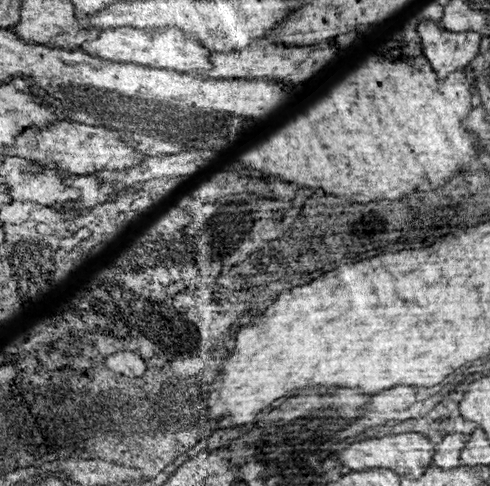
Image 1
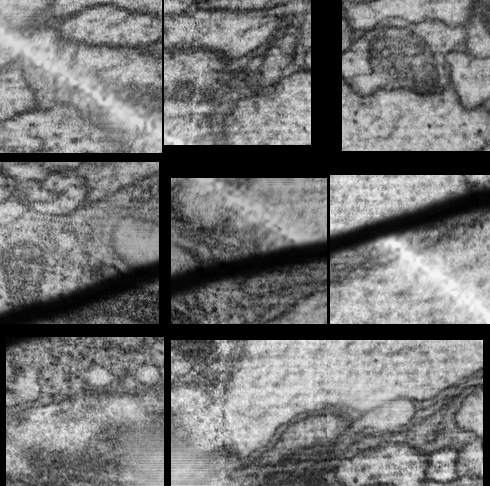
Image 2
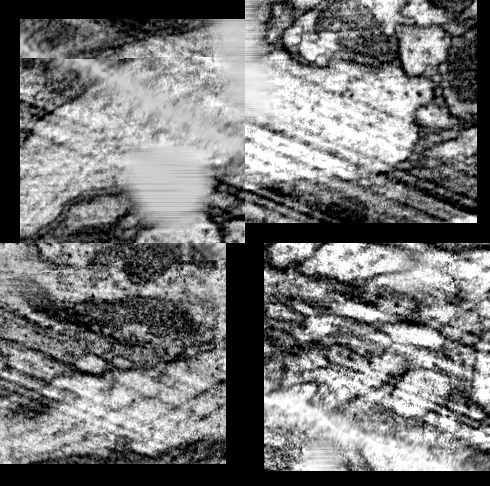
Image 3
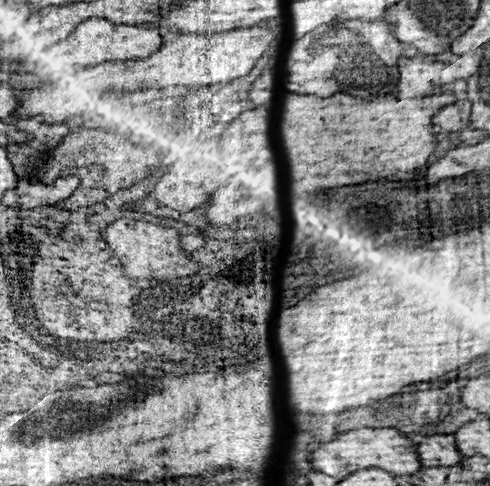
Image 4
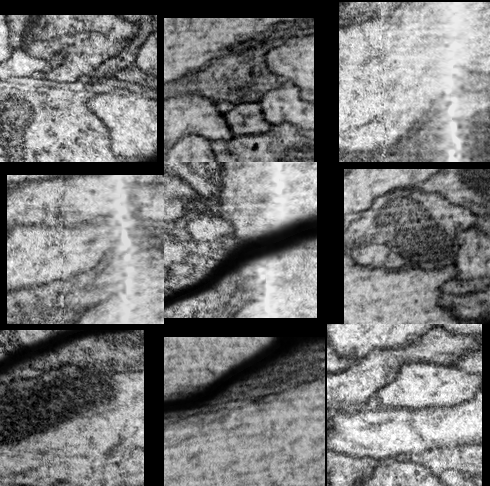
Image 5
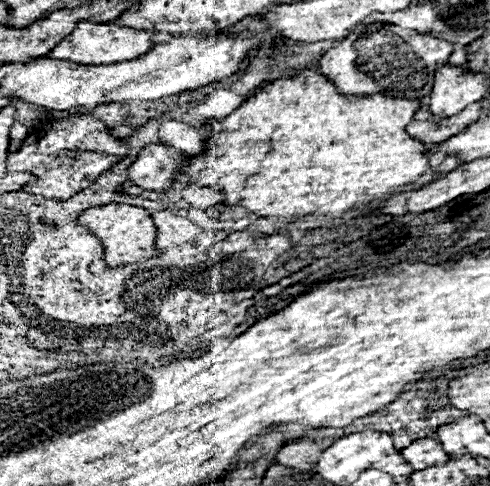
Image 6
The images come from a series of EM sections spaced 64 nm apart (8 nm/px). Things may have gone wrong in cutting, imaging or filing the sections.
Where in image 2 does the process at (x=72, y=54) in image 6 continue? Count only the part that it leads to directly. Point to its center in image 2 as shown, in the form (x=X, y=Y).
(x=100, y=26)

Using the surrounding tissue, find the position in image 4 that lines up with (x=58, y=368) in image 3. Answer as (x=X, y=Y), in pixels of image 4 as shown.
(x=89, y=384)

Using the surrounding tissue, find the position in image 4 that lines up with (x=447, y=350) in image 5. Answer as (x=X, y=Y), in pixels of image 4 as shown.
(x=121, y=11)

